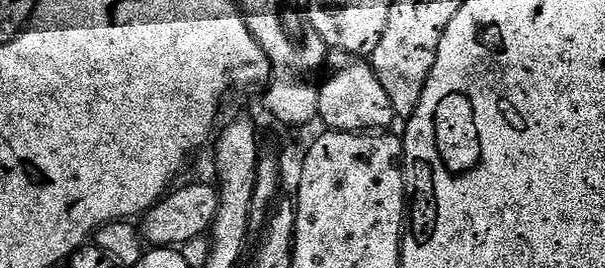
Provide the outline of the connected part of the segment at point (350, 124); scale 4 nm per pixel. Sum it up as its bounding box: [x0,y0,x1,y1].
[319,51,397,132]

